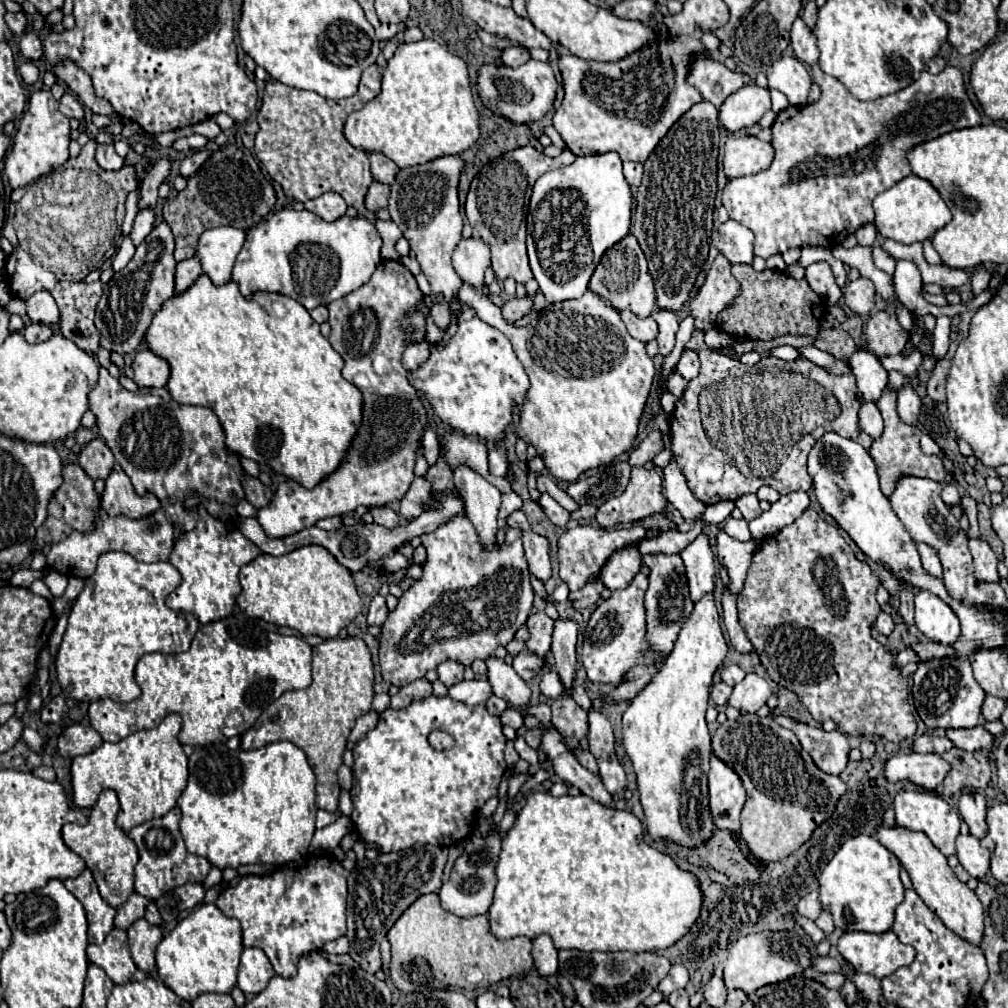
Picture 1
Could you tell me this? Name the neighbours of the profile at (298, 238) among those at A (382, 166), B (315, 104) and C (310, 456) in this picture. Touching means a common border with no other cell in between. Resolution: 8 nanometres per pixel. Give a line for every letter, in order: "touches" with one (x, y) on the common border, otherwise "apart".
A: apart
B: touches (365, 218)
C: touches (269, 292)

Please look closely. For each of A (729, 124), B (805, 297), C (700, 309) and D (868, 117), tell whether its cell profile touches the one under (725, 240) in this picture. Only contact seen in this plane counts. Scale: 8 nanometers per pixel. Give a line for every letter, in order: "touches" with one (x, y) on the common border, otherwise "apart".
A: apart
B: touches (741, 263)
C: touches (726, 258)
D: touches (748, 228)

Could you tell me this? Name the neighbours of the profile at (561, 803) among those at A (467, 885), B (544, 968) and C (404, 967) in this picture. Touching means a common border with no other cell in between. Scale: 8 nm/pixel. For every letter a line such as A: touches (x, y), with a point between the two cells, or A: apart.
A: touches (495, 874)
B: touches (548, 936)
C: touches (504, 938)

